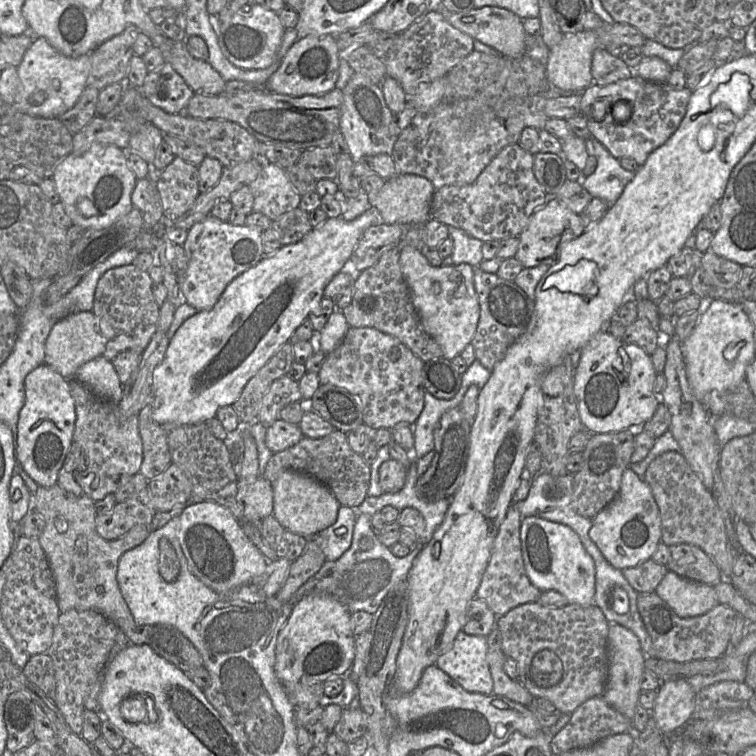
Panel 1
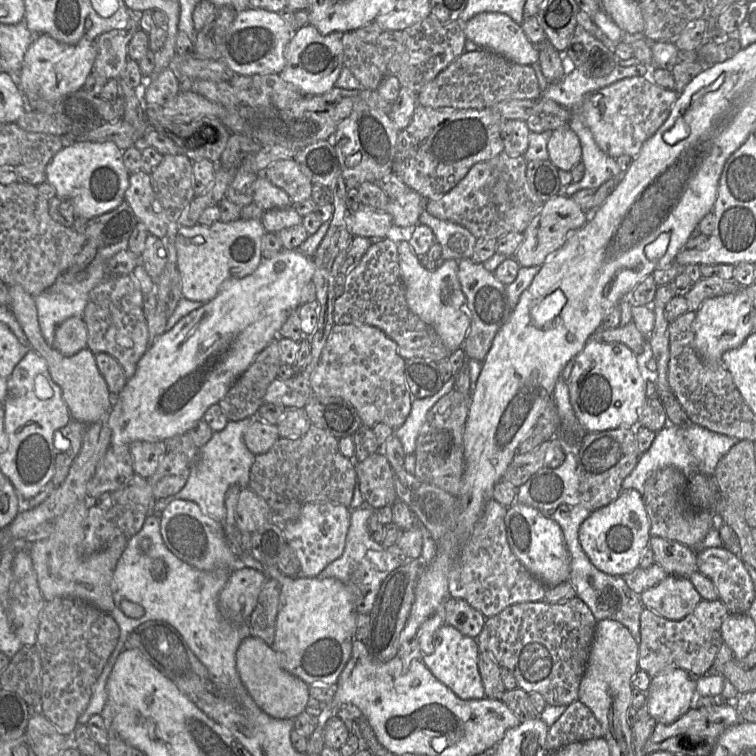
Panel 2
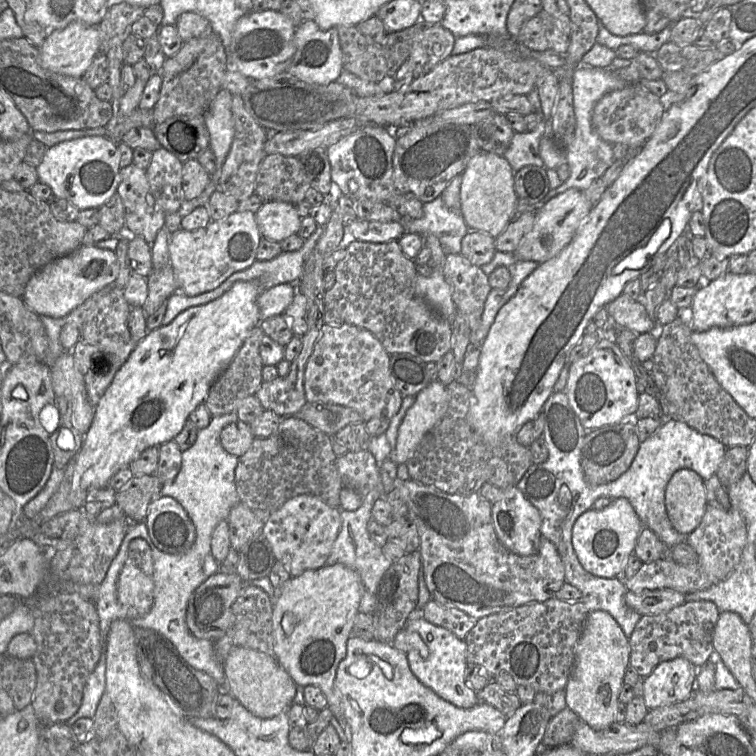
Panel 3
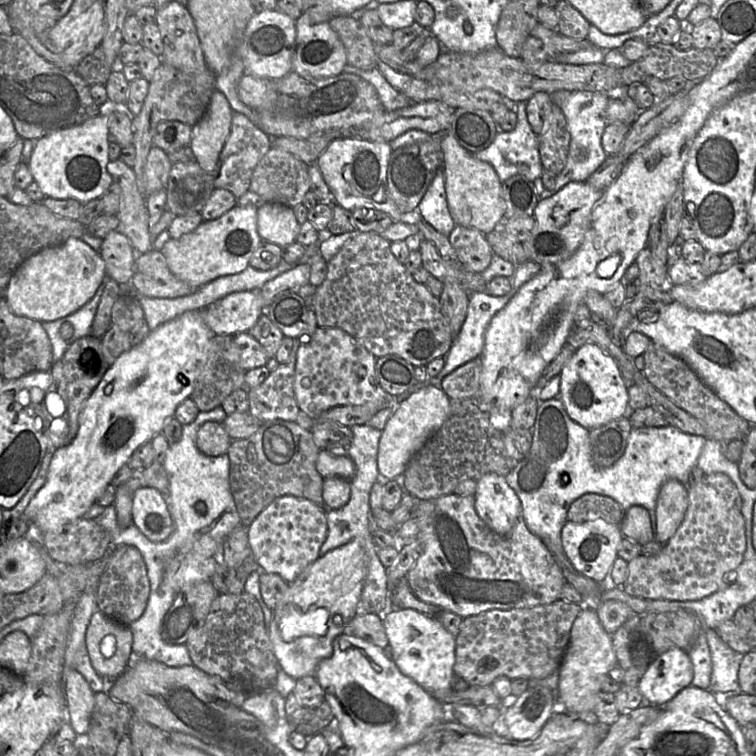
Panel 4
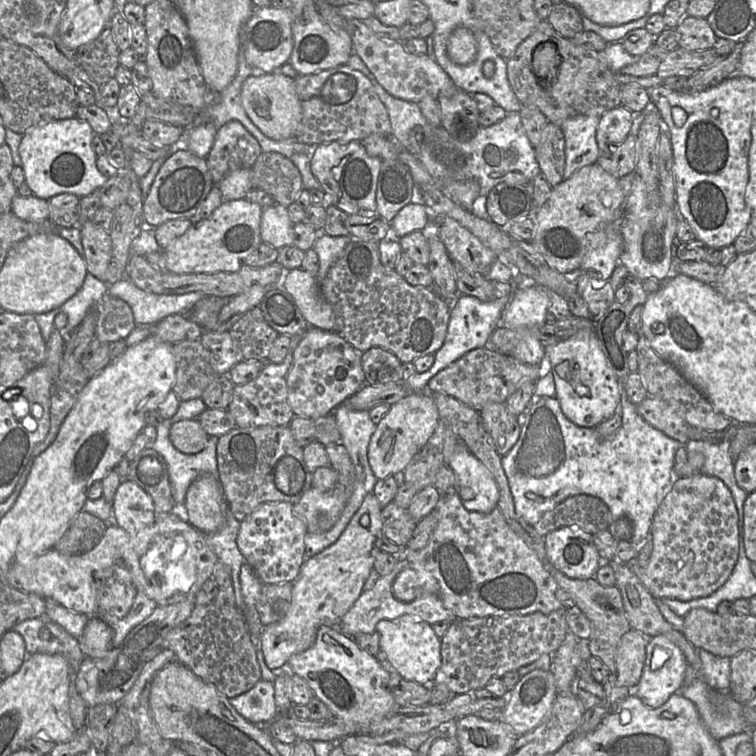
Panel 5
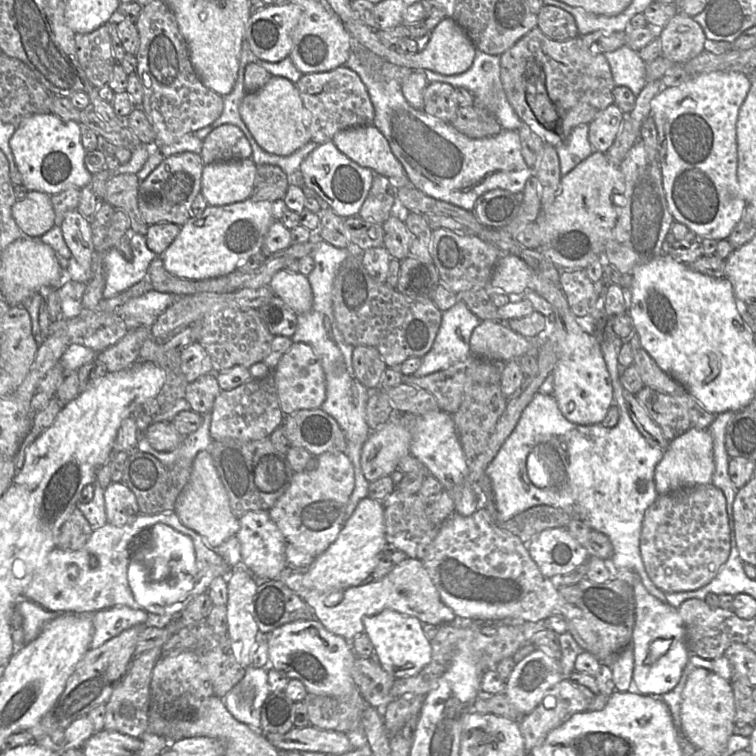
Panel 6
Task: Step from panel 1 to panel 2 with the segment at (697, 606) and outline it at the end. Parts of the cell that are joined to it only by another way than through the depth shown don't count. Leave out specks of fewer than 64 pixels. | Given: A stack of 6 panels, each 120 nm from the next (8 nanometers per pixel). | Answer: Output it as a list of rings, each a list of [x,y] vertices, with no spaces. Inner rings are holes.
[[[668,575],[640,595],[644,608],[669,620],[681,620],[691,614],[702,600],[688,578]]]

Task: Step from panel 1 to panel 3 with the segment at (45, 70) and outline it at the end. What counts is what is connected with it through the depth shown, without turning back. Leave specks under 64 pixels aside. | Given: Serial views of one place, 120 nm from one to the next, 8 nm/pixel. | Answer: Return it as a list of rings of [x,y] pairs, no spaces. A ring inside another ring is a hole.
[[[76,21],[63,29],[49,30],[39,52],[45,69],[82,78],[100,52],[99,28]]]

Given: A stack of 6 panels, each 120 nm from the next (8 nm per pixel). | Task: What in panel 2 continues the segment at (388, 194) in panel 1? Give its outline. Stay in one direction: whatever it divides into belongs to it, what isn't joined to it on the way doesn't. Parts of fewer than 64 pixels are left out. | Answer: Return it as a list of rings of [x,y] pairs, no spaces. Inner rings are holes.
[[[410,189],[399,198],[390,199],[386,212],[391,216],[394,225],[400,228],[415,227],[426,202],[418,192]]]

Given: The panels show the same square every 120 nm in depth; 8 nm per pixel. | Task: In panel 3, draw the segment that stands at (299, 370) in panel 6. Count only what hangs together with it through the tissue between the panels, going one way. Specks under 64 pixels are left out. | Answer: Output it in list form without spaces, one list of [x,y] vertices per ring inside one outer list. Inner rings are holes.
[[[324,324],[305,368],[307,402],[352,408],[362,416],[364,422],[372,418],[391,420],[399,411],[404,397],[391,379],[390,356],[381,342],[366,329],[347,324]]]

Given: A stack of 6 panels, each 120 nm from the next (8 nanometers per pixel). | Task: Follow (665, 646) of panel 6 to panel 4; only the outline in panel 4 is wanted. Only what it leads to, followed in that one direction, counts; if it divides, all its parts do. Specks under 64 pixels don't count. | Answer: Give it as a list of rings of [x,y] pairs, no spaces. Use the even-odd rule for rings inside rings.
[[[675,647],[653,658],[637,687],[645,703],[663,706],[690,686],[693,677],[688,652]]]

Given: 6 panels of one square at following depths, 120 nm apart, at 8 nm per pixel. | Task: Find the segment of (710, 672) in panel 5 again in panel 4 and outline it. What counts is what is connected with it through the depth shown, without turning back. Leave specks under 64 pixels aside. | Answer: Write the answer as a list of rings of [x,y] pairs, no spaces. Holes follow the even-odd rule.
[[[706,629],[712,660],[710,690],[715,695],[730,695],[740,691],[738,671],[743,655],[732,650],[715,629]]]

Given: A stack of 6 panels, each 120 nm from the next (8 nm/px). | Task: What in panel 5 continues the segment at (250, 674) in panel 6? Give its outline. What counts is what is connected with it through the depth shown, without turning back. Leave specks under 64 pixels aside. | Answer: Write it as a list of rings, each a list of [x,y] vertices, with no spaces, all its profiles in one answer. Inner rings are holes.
[[[261,679],[253,688],[236,697],[229,698],[230,704],[246,720],[253,724],[268,723],[278,716],[273,683]]]

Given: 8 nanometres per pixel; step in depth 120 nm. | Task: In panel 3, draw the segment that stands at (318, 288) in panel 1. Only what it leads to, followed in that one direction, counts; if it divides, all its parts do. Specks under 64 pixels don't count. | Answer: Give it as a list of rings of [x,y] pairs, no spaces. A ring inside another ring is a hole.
[[[238,281],[219,298],[214,299],[206,304],[194,306],[184,310],[178,314],[170,324],[160,326],[159,328],[149,332],[144,339],[136,344],[129,358],[120,366],[104,395],[96,404],[92,424],[88,431],[84,434],[80,449],[68,463],[73,464],[74,488],[83,488],[91,493],[94,493],[101,488],[107,487],[111,477],[121,468],[129,466],[130,463],[137,459],[145,449],[152,446],[159,446],[167,441],[174,440],[175,436],[182,430],[185,422],[188,420],[190,413],[199,404],[203,403],[212,383],[223,371],[223,369],[230,363],[252,330],[259,326],[261,319],[259,307],[257,305],[257,298],[263,290],[265,289],[261,288],[256,282]]]

